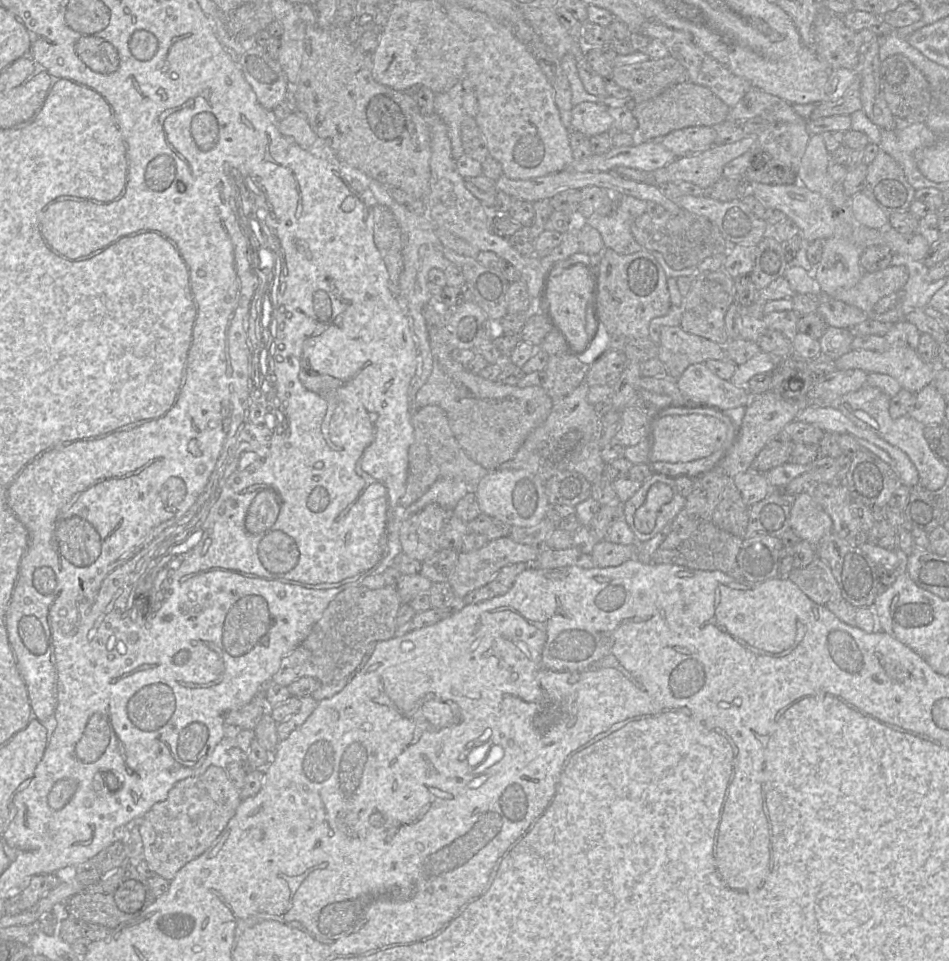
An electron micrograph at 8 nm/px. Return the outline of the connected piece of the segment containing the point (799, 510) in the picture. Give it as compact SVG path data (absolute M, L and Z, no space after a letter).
M801 493L791 509L790 529L815 547L824 535L833 531L833 522L811 493Z

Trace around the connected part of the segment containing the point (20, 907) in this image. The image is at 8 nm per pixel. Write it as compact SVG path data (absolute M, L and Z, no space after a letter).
M56 874L33 876L23 889L3 900L3 914L15 915L30 909L60 883L61 879Z

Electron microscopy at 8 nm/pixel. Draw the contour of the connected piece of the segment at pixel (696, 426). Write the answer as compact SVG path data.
M696 413L668 415L663 417L656 425L654 442L649 456L654 462L691 462L713 452L722 445L725 439L725 426L715 417Z

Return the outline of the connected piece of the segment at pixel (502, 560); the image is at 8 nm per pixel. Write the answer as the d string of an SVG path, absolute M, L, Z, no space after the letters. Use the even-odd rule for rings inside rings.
M509 536L489 540L482 548L471 552L459 552L456 566L448 583L458 597L465 597L471 591L486 586L505 566L515 563L531 565L538 557L542 547L520 544Z

